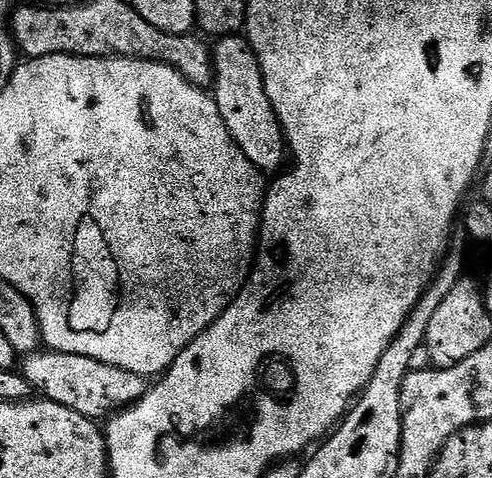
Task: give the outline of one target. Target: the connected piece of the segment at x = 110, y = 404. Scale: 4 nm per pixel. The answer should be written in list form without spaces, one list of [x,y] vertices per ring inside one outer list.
[[[38,350],[26,355],[23,368],[24,364],[24,378],[34,393],[90,418],[105,418],[122,408],[128,408],[141,399],[147,388],[146,381],[140,376],[75,354],[64,356],[62,352]]]

